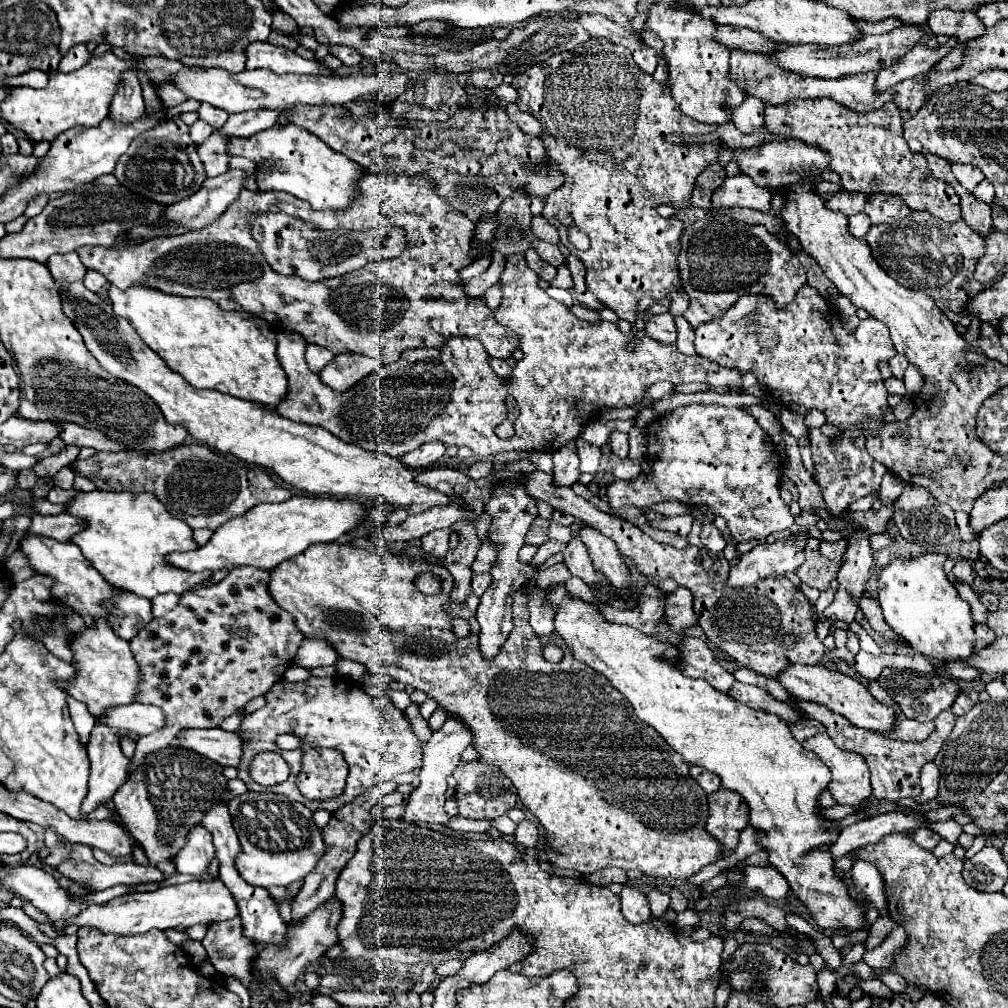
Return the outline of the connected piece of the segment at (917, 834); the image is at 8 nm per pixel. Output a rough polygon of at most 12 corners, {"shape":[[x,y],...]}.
{"shape":[[923,827],[913,831],[913,837],[919,847],[933,849],[941,841],[937,833]]}

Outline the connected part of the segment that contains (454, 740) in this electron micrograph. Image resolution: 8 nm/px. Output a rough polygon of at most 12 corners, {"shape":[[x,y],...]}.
{"shape":[[447,719],[423,747],[419,787],[401,821],[449,821],[447,777],[471,735]]}

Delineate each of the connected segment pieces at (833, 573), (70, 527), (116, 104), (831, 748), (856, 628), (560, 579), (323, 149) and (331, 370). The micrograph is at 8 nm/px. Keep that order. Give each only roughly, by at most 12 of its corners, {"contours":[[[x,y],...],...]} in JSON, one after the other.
{"contours":[[[811,537],[797,577],[827,591],[841,563],[823,557]],[[33,515],[29,533],[71,541],[87,523],[75,515]],[[131,67],[111,103],[113,121],[131,123],[145,111],[137,69]],[[825,733],[803,741],[831,769],[837,803],[873,799],[865,759]],[[859,623],[851,631],[859,635],[865,651],[879,655],[879,647]],[[563,563],[547,567],[535,577],[541,589],[565,583],[569,571]],[[287,123],[227,153],[251,159],[257,187],[313,209],[347,209],[363,167]],[[355,353],[337,355],[319,377],[345,393],[381,363]]]}

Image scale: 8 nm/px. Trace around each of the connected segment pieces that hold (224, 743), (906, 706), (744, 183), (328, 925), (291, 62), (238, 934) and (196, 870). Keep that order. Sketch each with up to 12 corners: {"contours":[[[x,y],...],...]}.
{"contours":[[[185,729],[179,747],[237,767],[241,743],[223,729]],[[883,669],[879,685],[907,719],[933,721],[959,695],[937,673]],[[747,175],[725,179],[713,193],[715,207],[771,211],[771,189]],[[333,895],[301,925],[289,925],[285,947],[257,957],[281,987],[337,943],[341,901]],[[251,43],[247,69],[337,75],[293,49]],[[239,917],[211,925],[203,939],[211,965],[251,993],[257,955]],[[193,825],[175,857],[179,873],[203,881],[215,857],[209,831]]]}

